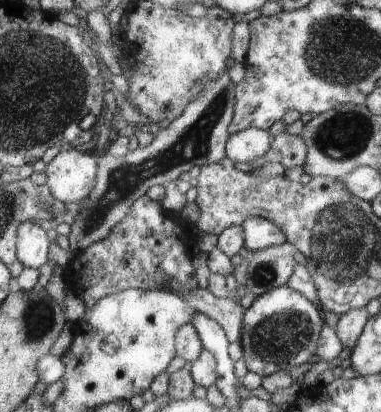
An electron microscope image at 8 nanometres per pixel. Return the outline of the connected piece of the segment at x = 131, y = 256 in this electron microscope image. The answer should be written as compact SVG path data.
M147 194L140 197L127 214L127 217L113 229L105 239L88 247L74 257L63 267L63 279L66 288L75 290L80 298L85 300L87 307L94 306L100 299L108 295L141 288L148 290L171 290L180 293L181 288L190 292L197 287L195 267L193 267L193 249L197 245L197 237L188 223L178 212L166 211L163 205L153 201Z

